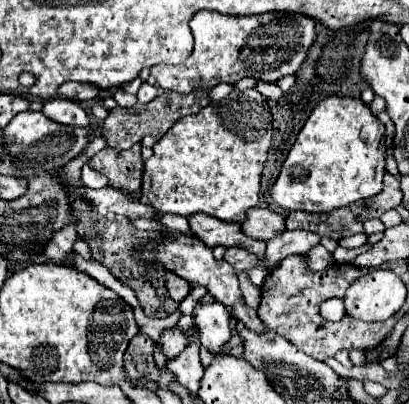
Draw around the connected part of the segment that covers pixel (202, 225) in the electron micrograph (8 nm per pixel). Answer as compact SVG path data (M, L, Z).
M196 213L188 221L190 221L190 229L208 247L218 247L218 245L244 247L244 249L256 253L258 257L262 257L266 251L266 241L256 241L256 239L244 237L244 233L240 233L240 223L224 223L220 219L208 217L204 213Z

